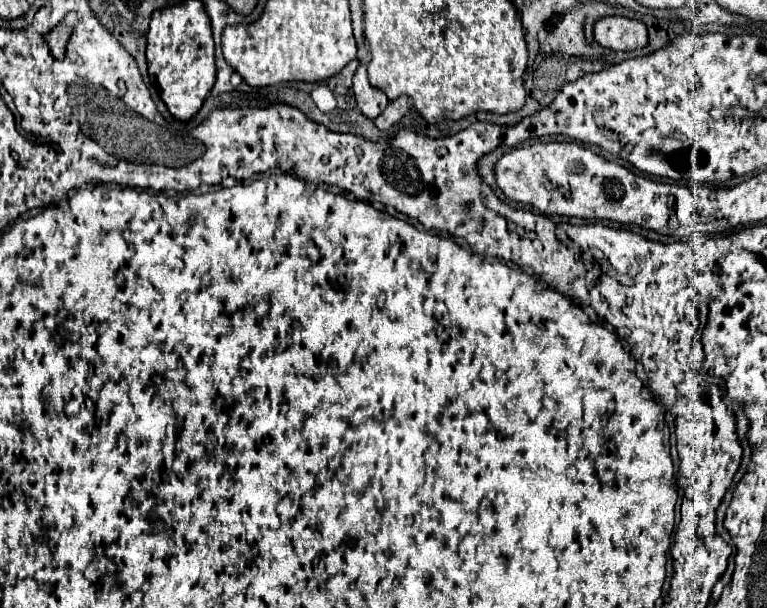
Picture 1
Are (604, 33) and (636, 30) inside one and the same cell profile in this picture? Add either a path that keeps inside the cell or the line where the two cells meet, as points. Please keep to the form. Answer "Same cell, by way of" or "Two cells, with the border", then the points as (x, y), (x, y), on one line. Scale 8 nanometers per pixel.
Same cell, by way of (605, 23)

